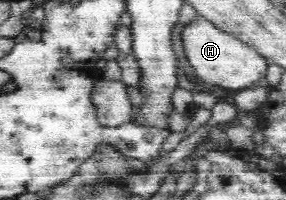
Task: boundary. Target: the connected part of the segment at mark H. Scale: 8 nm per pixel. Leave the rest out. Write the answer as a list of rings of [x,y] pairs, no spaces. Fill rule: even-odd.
[[[201,16],[182,30],[182,41],[186,58],[195,69],[197,79],[201,81],[217,84],[229,90],[243,90],[251,88],[261,78],[267,78],[269,62],[264,55]]]

